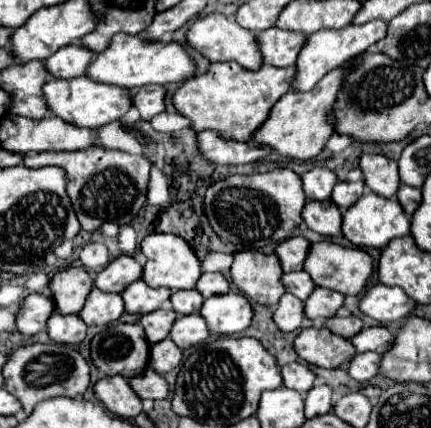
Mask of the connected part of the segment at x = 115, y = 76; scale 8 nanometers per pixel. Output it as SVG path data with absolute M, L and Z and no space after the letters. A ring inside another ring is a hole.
M115 34L109 48L103 50L95 60L91 62L87 76L95 82L105 84L117 84L123 88L137 88L145 84L171 84L171 82L185 82L191 76L195 76L195 60L187 54L185 46L179 42L159 42L159 40L147 40L139 34Z

